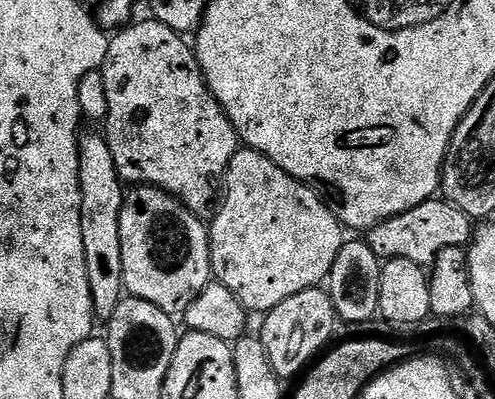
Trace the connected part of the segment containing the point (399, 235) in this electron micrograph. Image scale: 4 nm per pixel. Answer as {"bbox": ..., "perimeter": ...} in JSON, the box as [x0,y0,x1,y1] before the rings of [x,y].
{"bbox":[367,200,474,268],"perimeter":[[[430,200],[411,208],[411,212],[403,212],[374,226],[368,231],[367,243],[371,252],[377,254],[381,260],[391,258],[415,260],[415,264],[429,268],[439,256],[439,252],[443,252],[443,248],[468,247],[474,229],[474,219],[466,216],[459,208],[455,208],[452,202]]]}

